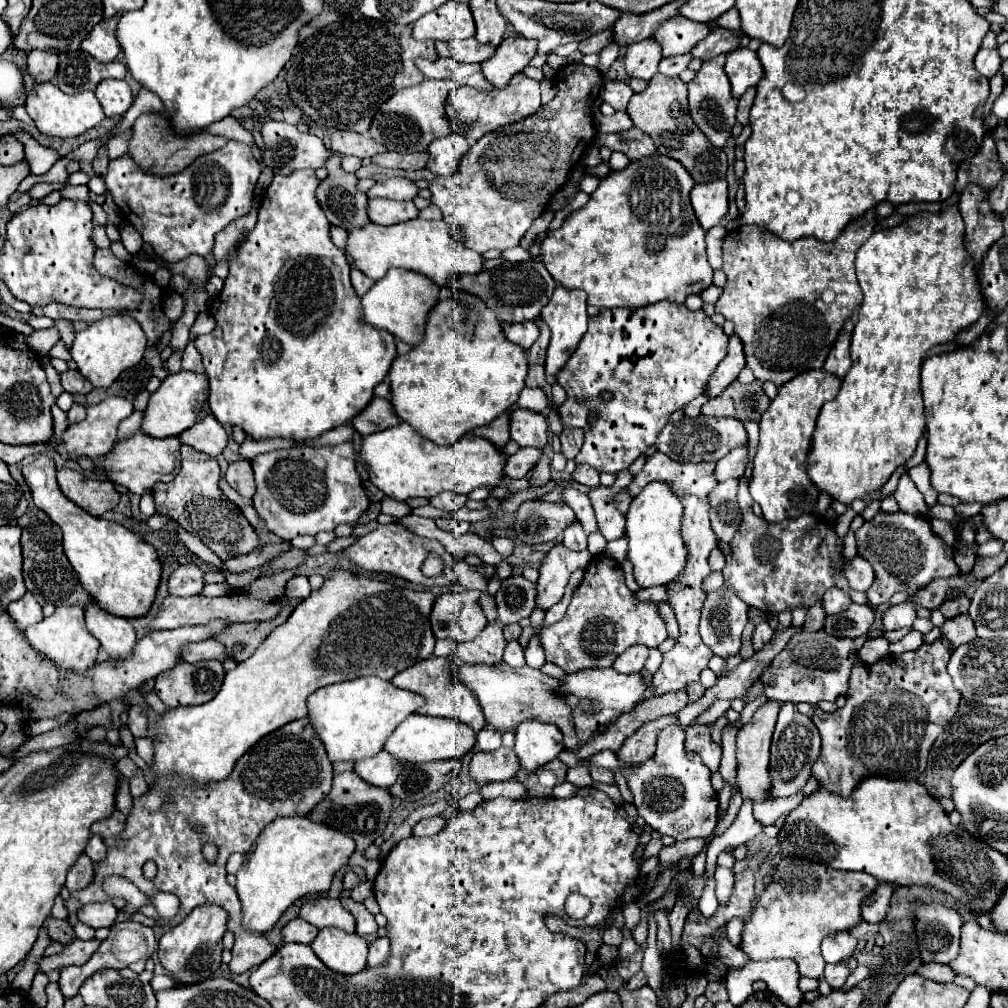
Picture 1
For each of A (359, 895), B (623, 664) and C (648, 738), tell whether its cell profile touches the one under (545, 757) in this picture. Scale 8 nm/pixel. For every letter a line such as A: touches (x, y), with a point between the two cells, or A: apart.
A: apart
B: apart
C: apart

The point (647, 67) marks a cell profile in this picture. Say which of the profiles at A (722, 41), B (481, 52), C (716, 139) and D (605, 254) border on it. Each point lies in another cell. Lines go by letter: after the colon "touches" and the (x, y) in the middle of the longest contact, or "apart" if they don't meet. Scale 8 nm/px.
A: apart
B: apart
C: apart
D: apart

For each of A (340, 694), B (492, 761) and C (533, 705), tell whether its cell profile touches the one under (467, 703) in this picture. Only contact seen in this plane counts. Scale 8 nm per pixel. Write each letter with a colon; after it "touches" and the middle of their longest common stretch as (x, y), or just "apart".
A: touches (410, 691)
B: apart
C: touches (469, 689)

